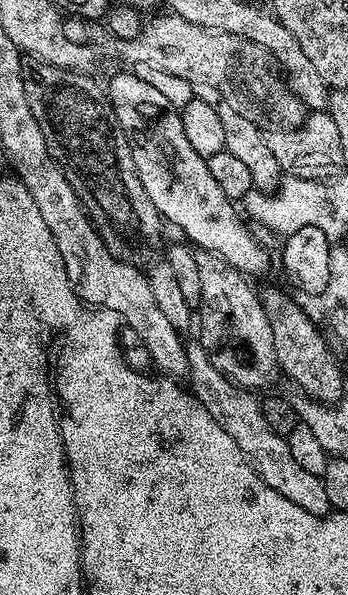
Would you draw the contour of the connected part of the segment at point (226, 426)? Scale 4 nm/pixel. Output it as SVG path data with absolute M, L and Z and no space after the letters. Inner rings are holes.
M198 342L187 344L187 371L195 399L205 410L209 410L209 414L213 414L213 422L217 422L217 426L221 426L221 430L225 430L225 434L237 442L241 454L265 482L265 486L273 486L277 494L289 498L291 502L297 502L297 506L314 516L328 515L332 507L329 494L325 494L323 477L301 470L301 465L293 459L293 454L289 454L287 437L278 436L269 427L269 422L265 422L262 403L258 399L254 400L250 391L236 388L229 378L225 378L225 374L213 366L209 354Z

